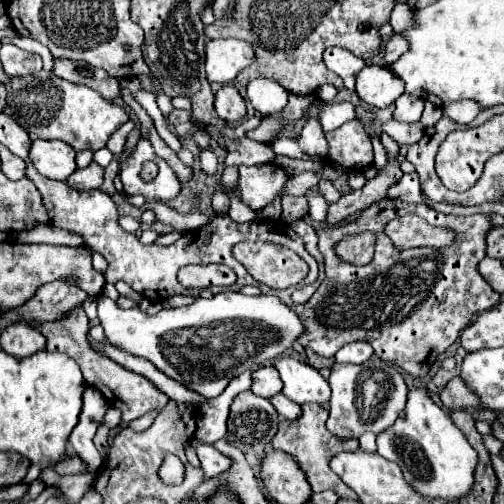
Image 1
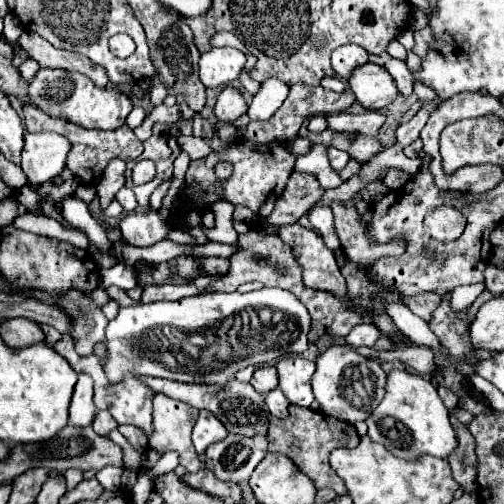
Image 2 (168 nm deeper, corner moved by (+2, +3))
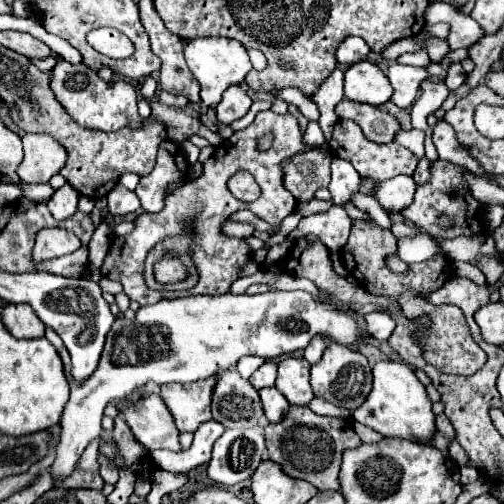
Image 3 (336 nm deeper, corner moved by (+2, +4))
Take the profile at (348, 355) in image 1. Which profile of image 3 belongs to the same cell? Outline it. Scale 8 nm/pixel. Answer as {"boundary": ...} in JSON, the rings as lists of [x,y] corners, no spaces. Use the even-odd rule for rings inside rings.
{"boundary":[[[372,312],[366,316],[366,332],[372,338],[388,340],[390,334],[394,332],[394,328],[396,328],[396,322],[386,312]]]}

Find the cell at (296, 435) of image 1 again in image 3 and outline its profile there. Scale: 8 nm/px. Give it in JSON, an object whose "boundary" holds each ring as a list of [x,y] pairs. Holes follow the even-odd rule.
{"boundary":[[[290,406],[284,420],[270,424],[266,428],[266,448],[270,460],[280,464],[280,468],[292,476],[314,484],[318,490],[340,490],[338,472],[342,454],[346,448],[360,446],[360,438],[352,428],[352,422],[344,418],[318,416],[306,406]]]}

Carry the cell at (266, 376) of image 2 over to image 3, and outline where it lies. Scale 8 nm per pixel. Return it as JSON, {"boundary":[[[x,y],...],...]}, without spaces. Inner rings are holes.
{"boundary":[[[264,362],[252,376],[250,382],[256,386],[256,390],[266,388],[266,386],[274,386],[276,382],[276,364],[274,362]]]}

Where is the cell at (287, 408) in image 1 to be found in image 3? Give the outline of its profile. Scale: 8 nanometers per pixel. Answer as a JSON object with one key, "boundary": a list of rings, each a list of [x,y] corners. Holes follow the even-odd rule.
{"boundary":[[[262,388],[260,390],[260,400],[264,414],[270,422],[280,422],[286,416],[288,410],[288,400],[278,392],[278,388]]]}

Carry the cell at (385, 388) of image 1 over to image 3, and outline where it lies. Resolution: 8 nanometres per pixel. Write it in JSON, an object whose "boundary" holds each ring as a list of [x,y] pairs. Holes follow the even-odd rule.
{"boundary":[[[330,344],[324,350],[322,360],[310,368],[310,384],[314,396],[348,410],[356,410],[358,406],[362,406],[362,400],[366,400],[366,394],[370,394],[370,378],[372,378],[372,368],[366,356],[338,344]]]}

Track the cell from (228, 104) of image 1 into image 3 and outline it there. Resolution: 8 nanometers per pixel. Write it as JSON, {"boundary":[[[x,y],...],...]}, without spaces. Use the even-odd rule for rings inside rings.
{"boundary":[[[230,86],[226,90],[226,94],[222,96],[220,104],[216,106],[218,120],[222,124],[230,124],[230,122],[246,116],[246,112],[250,110],[250,104],[252,104],[252,100],[242,86]]]}

